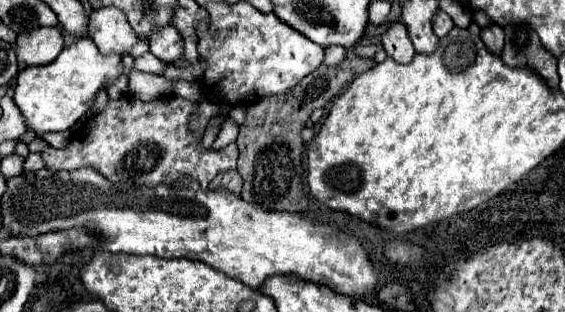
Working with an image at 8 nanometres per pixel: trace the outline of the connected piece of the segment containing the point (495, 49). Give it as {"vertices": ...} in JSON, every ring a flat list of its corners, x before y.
{"vertices":[[488,25,480,31,480,37,484,41,484,45,494,53,494,55,500,55,502,51,502,45,504,45,504,29,500,25]]}

